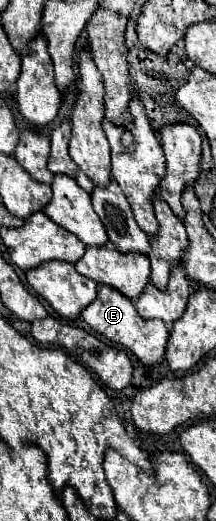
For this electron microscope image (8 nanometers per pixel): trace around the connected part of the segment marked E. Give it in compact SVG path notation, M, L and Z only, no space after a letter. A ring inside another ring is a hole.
M100 284L98 286L98 296L92 304L88 304L82 310L82 320L96 332L100 332L102 336L106 336L108 340L122 344L124 348L128 348L144 366L154 366L160 364L164 360L164 350L166 350L166 342L168 342L168 328L164 322L146 322L138 316L134 304L120 294L118 290L114 290L112 286Z

